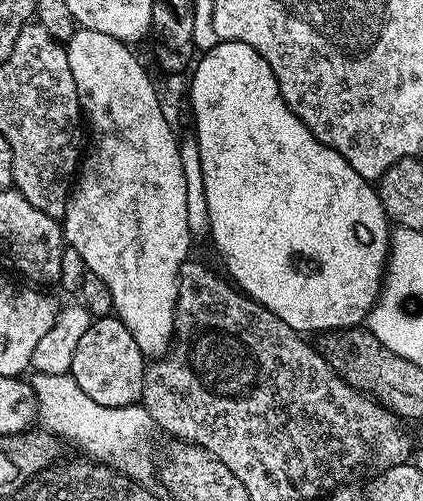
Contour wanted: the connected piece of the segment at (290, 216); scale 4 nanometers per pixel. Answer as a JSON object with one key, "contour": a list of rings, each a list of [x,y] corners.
{"contour":[[[217,41],[217,42],[216,42],[216,43],[213,43],[213,46],[211,46],[211,47],[210,47],[210,49],[209,49],[209,50],[207,50],[207,51],[206,51],[206,53],[205,53],[205,54],[203,54],[203,55],[202,55],[202,57],[201,57],[201,62],[199,62],[199,63],[198,63],[198,65],[197,65],[197,66],[195,66],[195,65],[196,65],[196,64],[194,64],[194,65],[193,65],[193,66],[192,66],[192,69],[193,69],[193,68],[194,68],[194,69],[193,69],[193,81],[192,81],[192,77],[191,77],[191,84],[190,84],[190,85],[189,85],[189,86],[188,86],[188,89],[187,89],[187,97],[188,97],[188,100],[189,100],[189,101],[190,101],[190,102],[191,102],[191,101],[192,101],[192,100],[193,100],[193,117],[194,117],[194,119],[195,119],[195,120],[197,120],[197,157],[198,157],[198,159],[199,159],[199,160],[201,160],[201,185],[202,185],[202,187],[203,187],[203,188],[205,188],[205,209],[206,209],[206,211],[207,211],[207,212],[209,212],[209,217],[208,217],[208,216],[207,216],[207,227],[208,227],[208,230],[209,230],[209,231],[210,231],[210,229],[211,229],[211,230],[212,230],[212,231],[213,231],[213,239],[214,239],[214,241],[215,241],[215,242],[216,242],[216,243],[217,243],[217,247],[218,247],[218,249],[219,249],[219,250],[220,250],[220,251],[221,251],[221,255],[222,255],[222,257],[223,257],[223,258],[224,258],[224,259],[225,259],[225,263],[226,263],[226,265],[227,265],[227,266],[228,266],[228,267],[229,267],[229,271],[230,271],[230,273],[231,273],[231,274],[232,274],[232,275],[233,275],[233,276],[234,276],[234,277],[235,277],[235,278],[236,278],[236,279],[237,279],[237,281],[236,281],[236,280],[235,280],[235,283],[236,283],[236,286],[237,286],[237,287],[238,287],[238,288],[239,288],[239,289],[240,289],[240,290],[241,290],[241,291],[242,291],[242,292],[243,292],[243,293],[244,293],[244,295],[245,295],[245,296],[246,296],[246,297],[248,297],[248,298],[250,298],[250,299],[252,299],[252,300],[253,300],[253,301],[255,301],[255,302],[256,302],[256,303],[257,303],[257,304],[259,304],[259,305],[261,305],[261,306],[262,306],[262,308],[264,308],[264,309],[266,309],[266,311],[268,311],[268,312],[269,312],[269,313],[273,313],[273,314],[274,314],[274,316],[276,316],[276,317],[277,317],[277,318],[278,318],[278,319],[280,319],[280,321],[282,321],[282,322],[283,322],[283,324],[284,324],[284,325],[285,325],[285,326],[286,326],[286,327],[288,327],[288,328],[289,328],[289,329],[291,329],[291,330],[293,330],[293,332],[295,332],[295,333],[300,333],[300,334],[302,334],[302,335],[310,335],[310,334],[309,334],[309,333],[325,333],[325,332],[327,332],[327,331],[328,331],[328,329],[337,329],[337,330],[336,330],[336,331],[344,331],[344,330],[346,330],[346,329],[351,329],[351,328],[354,328],[354,327],[357,327],[357,326],[360,326],[360,325],[361,325],[361,324],[362,324],[362,322],[364,322],[364,321],[365,321],[365,320],[366,320],[366,318],[368,318],[368,316],[369,316],[369,313],[370,313],[370,312],[371,312],[371,310],[372,310],[372,309],[373,309],[373,305],[374,305],[374,303],[376,303],[376,302],[377,302],[377,299],[378,299],[378,297],[380,297],[380,295],[381,295],[381,288],[382,288],[382,286],[383,286],[383,282],[384,282],[384,280],[385,280],[385,276],[386,276],[386,274],[387,274],[387,262],[388,262],[388,259],[389,259],[389,252],[390,252],[390,250],[391,250],[391,222],[390,222],[390,220],[389,220],[389,217],[388,217],[388,215],[386,215],[386,214],[385,214],[385,208],[384,208],[384,207],[383,207],[383,203],[382,203],[382,202],[381,202],[381,195],[380,195],[380,192],[378,192],[378,190],[377,190],[377,189],[376,189],[376,188],[374,188],[374,186],[373,186],[373,185],[372,185],[372,184],[370,184],[370,182],[368,182],[368,181],[365,181],[365,180],[364,180],[364,179],[363,179],[363,175],[359,175],[359,171],[355,171],[355,167],[351,167],[351,163],[347,163],[347,159],[343,159],[343,155],[339,155],[339,151],[335,151],[335,150],[334,150],[334,149],[332,149],[332,148],[331,148],[331,147],[327,147],[327,146],[326,146],[326,145],[324,145],[324,144],[322,144],[322,142],[321,142],[321,141],[319,141],[319,140],[317,140],[317,139],[315,139],[315,137],[314,137],[314,135],[313,135],[313,133],[312,133],[312,132],[310,132],[310,130],[309,130],[309,129],[308,129],[308,128],[306,128],[306,126],[305,126],[305,125],[304,125],[304,124],[302,124],[302,122],[301,122],[301,121],[300,121],[300,120],[298,120],[298,118],[297,118],[297,117],[296,117],[296,116],[294,116],[294,114],[293,114],[293,113],[292,113],[292,112],[290,112],[290,110],[289,110],[289,109],[288,109],[288,107],[287,107],[287,106],[286,106],[286,103],[285,103],[285,101],[284,101],[284,99],[282,99],[282,97],[281,97],[281,92],[280,92],[280,91],[279,91],[279,83],[278,83],[278,82],[277,82],[277,80],[276,80],[276,79],[275,79],[275,75],[274,75],[274,74],[273,74],[273,72],[272,72],[272,71],[271,71],[271,67],[270,67],[270,66],[269,66],[269,64],[268,64],[268,63],[267,63],[267,61],[266,61],[266,60],[265,60],[265,59],[263,59],[263,57],[262,57],[262,56],[261,56],[261,55],[259,55],[259,51],[255,51],[255,47],[247,47],[247,43],[239,43],[239,42],[238,42],[238,41]]]}

